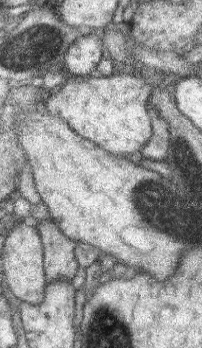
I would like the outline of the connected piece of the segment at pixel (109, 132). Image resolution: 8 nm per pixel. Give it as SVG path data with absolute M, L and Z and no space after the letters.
M130 73L110 77L74 75L62 91L51 95L44 109L67 119L86 139L92 139L111 152L130 156L155 138L155 120L148 102L153 95L153 80Z

